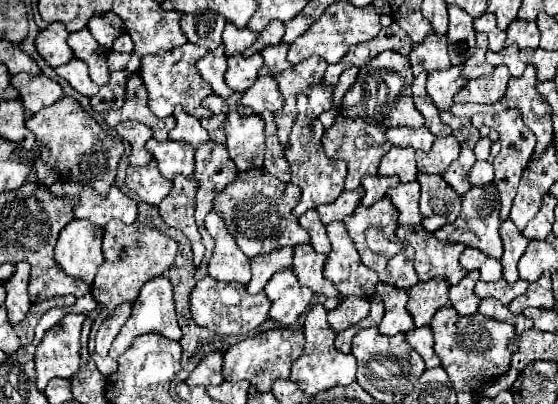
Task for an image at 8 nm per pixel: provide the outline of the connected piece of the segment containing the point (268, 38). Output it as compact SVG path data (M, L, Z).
M271 21L269 27L265 27L265 31L259 33L257 41L255 41L249 49L243 51L243 55L249 57L249 55L259 53L261 49L265 49L265 47L269 47L269 45L277 45L277 43L283 39L283 33L285 33L285 31L283 31L283 23L281 23L281 21Z

